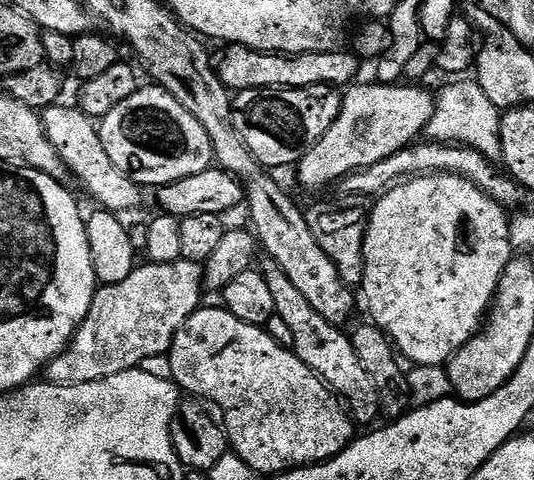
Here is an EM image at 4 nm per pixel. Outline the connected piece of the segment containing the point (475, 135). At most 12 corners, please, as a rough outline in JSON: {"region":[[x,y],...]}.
{"region":[[450,80],[434,100],[429,141],[498,160],[503,111],[476,80]]}

